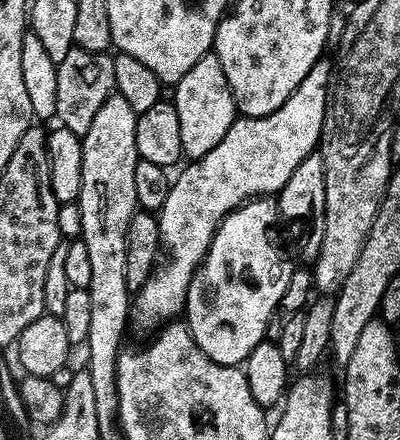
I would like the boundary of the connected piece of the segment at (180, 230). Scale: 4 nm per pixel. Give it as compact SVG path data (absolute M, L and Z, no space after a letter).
M331 61L316 62L282 108L261 118L237 117L230 132L206 156L189 161L188 167L171 179L166 204L158 211L160 240L169 254L168 263L157 265L146 284L135 291L130 302L130 318L135 325L137 322L142 329L151 331L165 320L183 315L188 285L220 221L242 202L275 195L294 176L294 168L302 164L305 156L319 147L333 70Z

